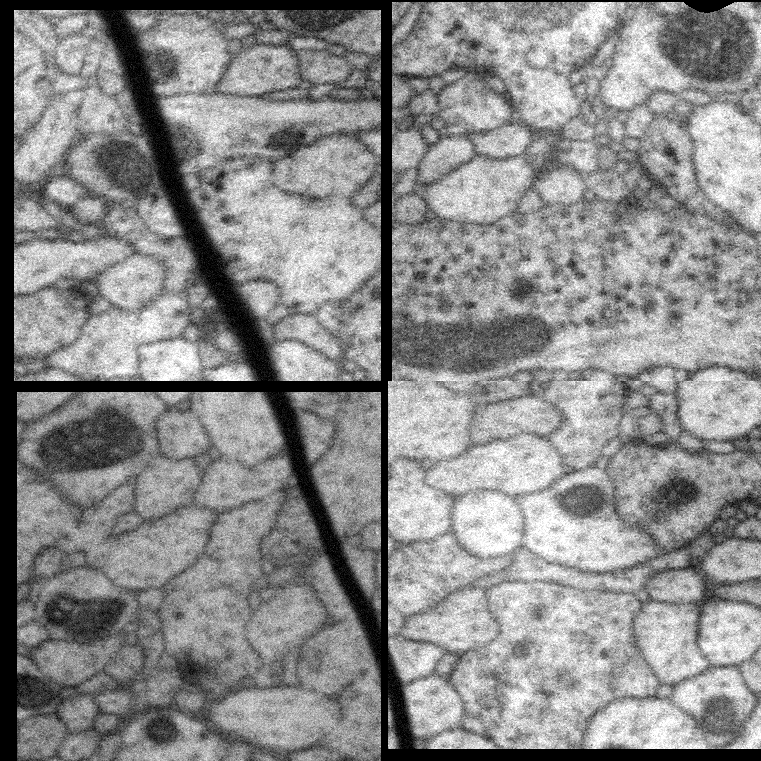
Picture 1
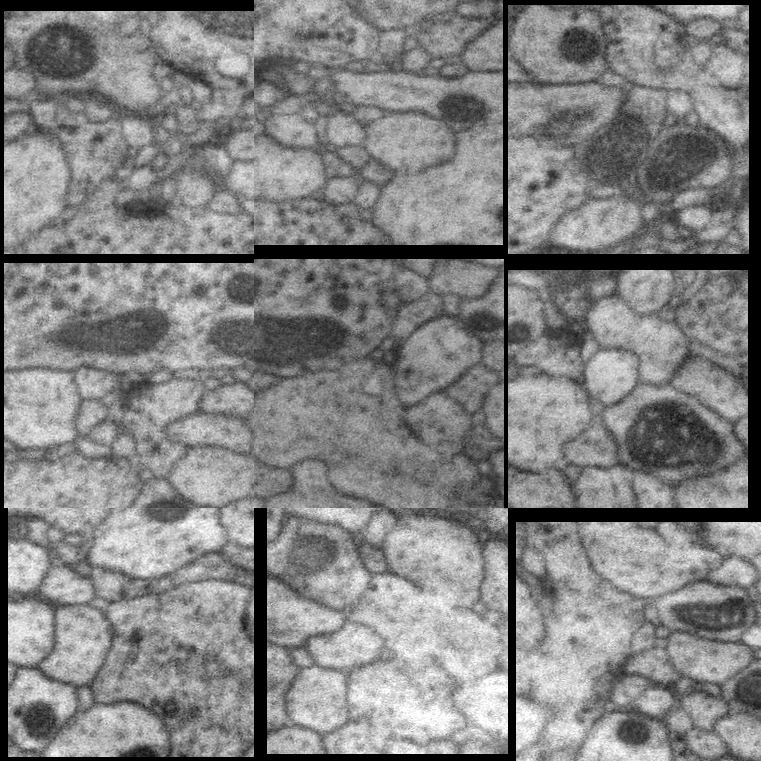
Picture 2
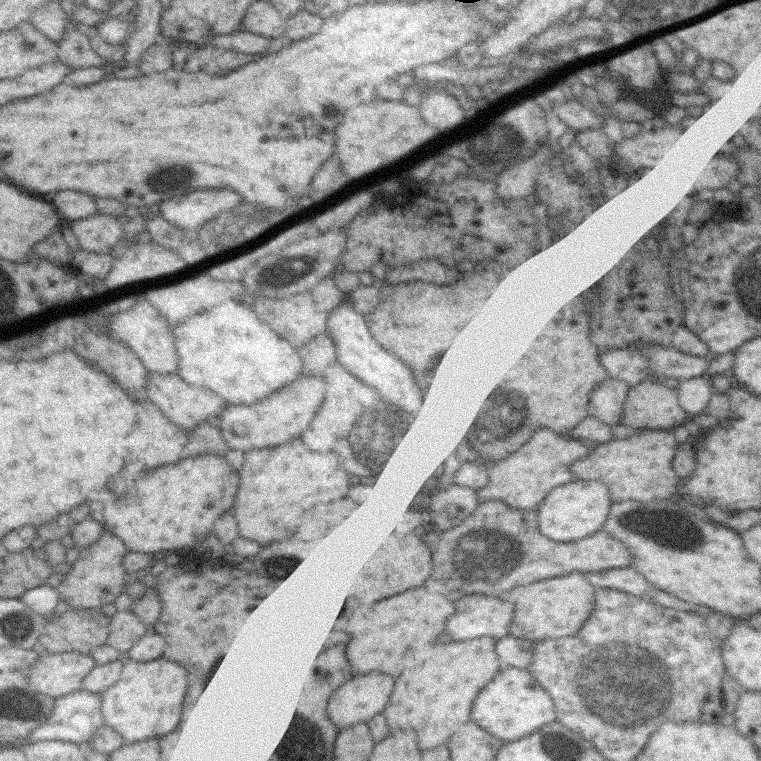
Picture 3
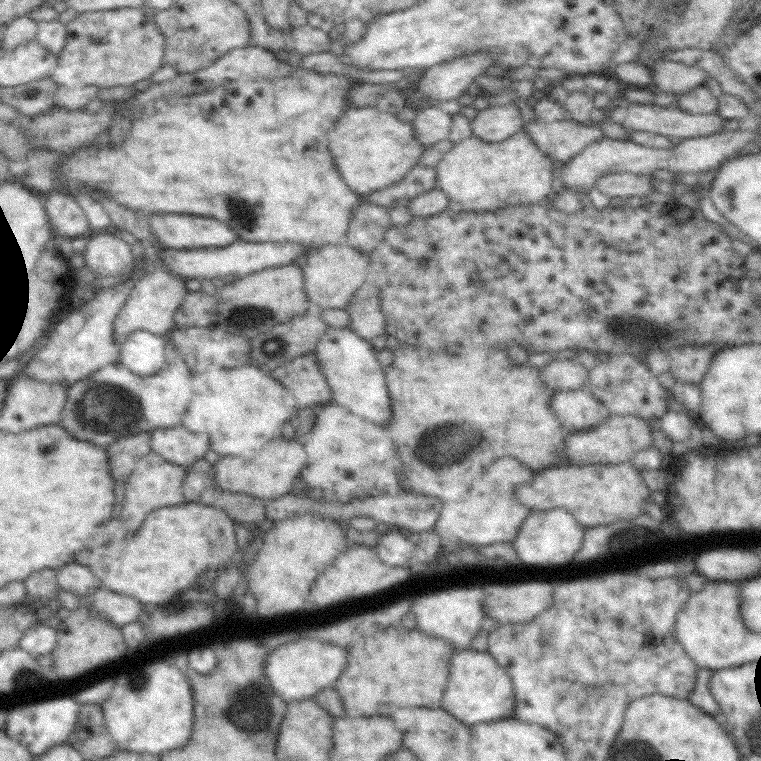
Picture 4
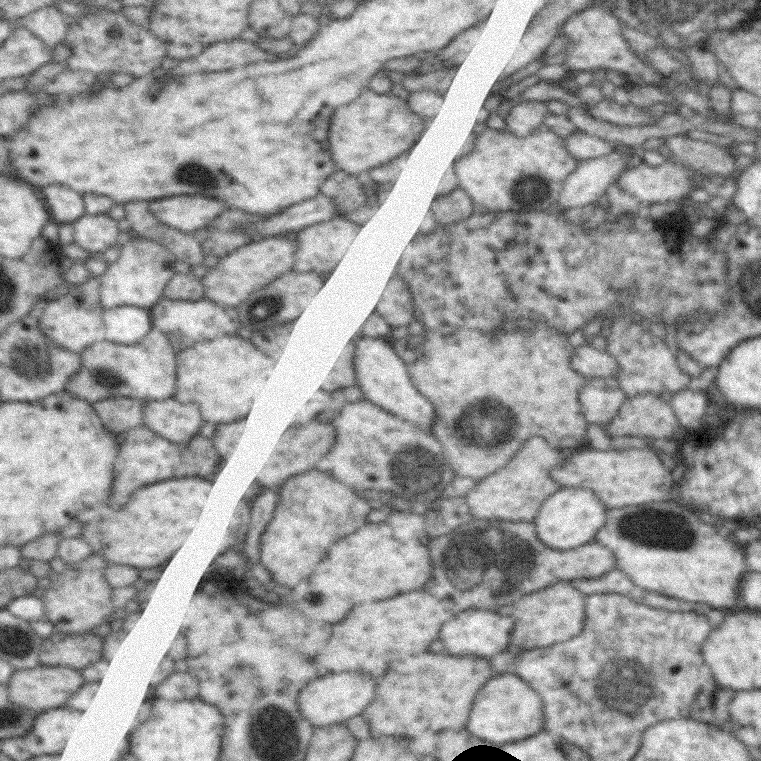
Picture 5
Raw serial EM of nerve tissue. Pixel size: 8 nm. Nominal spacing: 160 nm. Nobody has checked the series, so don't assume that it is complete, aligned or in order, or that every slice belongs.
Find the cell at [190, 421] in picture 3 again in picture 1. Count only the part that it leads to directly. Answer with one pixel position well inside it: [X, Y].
[181, 436]

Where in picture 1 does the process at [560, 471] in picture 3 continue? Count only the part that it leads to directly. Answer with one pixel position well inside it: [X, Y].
[408, 508]

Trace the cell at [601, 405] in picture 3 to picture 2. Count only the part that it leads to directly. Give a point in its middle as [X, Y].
[234, 401]

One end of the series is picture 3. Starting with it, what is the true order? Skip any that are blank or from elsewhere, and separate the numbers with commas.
3, 5, 4, 2, 1

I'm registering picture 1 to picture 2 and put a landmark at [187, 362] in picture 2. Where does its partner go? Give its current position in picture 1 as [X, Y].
[574, 359]

